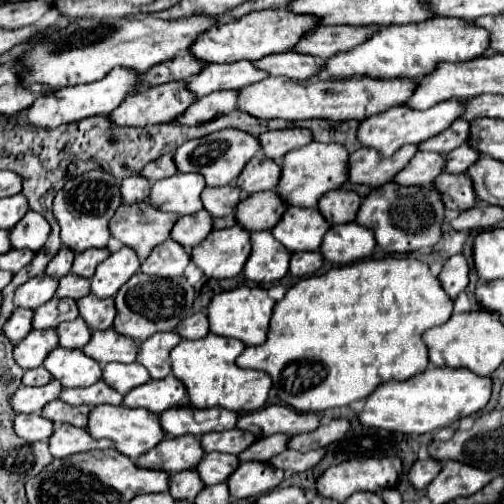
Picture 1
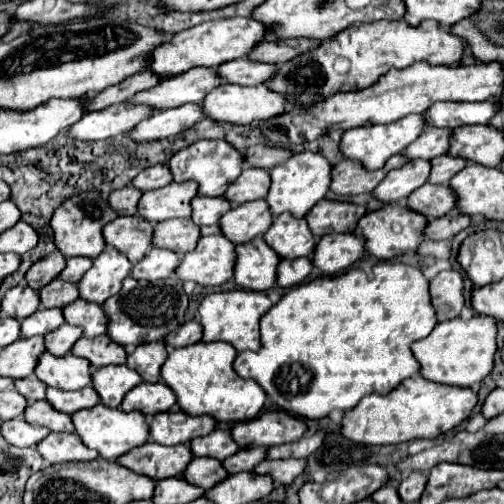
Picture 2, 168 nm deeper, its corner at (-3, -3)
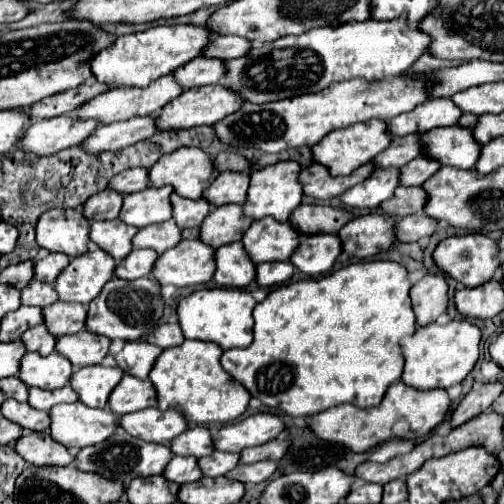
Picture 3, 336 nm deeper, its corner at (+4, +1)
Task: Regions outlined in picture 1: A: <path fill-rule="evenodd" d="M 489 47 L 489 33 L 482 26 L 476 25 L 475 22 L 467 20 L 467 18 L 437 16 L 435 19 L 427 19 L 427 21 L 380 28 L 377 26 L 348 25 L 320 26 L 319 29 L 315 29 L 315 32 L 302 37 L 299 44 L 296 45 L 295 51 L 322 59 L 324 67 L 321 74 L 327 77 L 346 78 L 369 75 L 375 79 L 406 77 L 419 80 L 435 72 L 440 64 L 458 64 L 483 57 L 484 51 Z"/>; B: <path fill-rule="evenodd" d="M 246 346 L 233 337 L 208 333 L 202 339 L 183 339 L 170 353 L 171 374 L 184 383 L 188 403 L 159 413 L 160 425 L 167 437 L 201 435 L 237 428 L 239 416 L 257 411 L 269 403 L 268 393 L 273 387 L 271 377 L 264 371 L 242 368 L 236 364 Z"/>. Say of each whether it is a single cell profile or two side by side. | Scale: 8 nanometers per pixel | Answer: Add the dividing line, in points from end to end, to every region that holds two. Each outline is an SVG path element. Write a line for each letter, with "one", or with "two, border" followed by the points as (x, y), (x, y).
A: two, border (379, 29), (354, 48), (337, 52), (323, 60)
B: two, border (188, 403), (197, 408), (221, 407), (227, 410), (235, 410), (240, 414)

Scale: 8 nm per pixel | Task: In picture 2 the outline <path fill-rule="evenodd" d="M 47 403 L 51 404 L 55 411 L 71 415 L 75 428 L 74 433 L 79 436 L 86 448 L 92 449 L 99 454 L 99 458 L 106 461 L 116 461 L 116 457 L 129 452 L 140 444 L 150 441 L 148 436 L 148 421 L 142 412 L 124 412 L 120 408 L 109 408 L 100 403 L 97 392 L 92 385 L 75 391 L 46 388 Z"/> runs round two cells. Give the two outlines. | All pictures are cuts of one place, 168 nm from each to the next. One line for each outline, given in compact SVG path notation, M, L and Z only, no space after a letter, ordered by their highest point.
M92 385L75 391L48 387L46 388L46 399L55 411L69 415L100 404L99 396L97 392L94 392Z
M100 403L72 413L71 420L75 428L74 433L79 436L85 447L96 451L99 458L106 459L106 461L116 461L116 457L150 441L148 436L149 418L145 417L142 412L124 412L123 409L109 408Z

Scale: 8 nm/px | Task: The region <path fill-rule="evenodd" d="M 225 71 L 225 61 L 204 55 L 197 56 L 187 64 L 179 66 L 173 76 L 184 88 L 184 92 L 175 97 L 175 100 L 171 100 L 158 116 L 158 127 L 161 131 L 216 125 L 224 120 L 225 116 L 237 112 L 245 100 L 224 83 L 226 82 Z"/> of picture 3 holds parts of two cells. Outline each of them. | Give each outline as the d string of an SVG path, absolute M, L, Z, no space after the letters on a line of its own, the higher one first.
M202 55L179 66L173 76L184 90L189 90L195 86L223 84L226 82L225 71L225 61Z
M226 83L209 84L206 86L195 86L184 90L180 96L171 100L158 116L158 127L161 131L171 131L171 129L190 129L196 126L216 125L225 116L237 112L245 100L232 89L229 89Z

